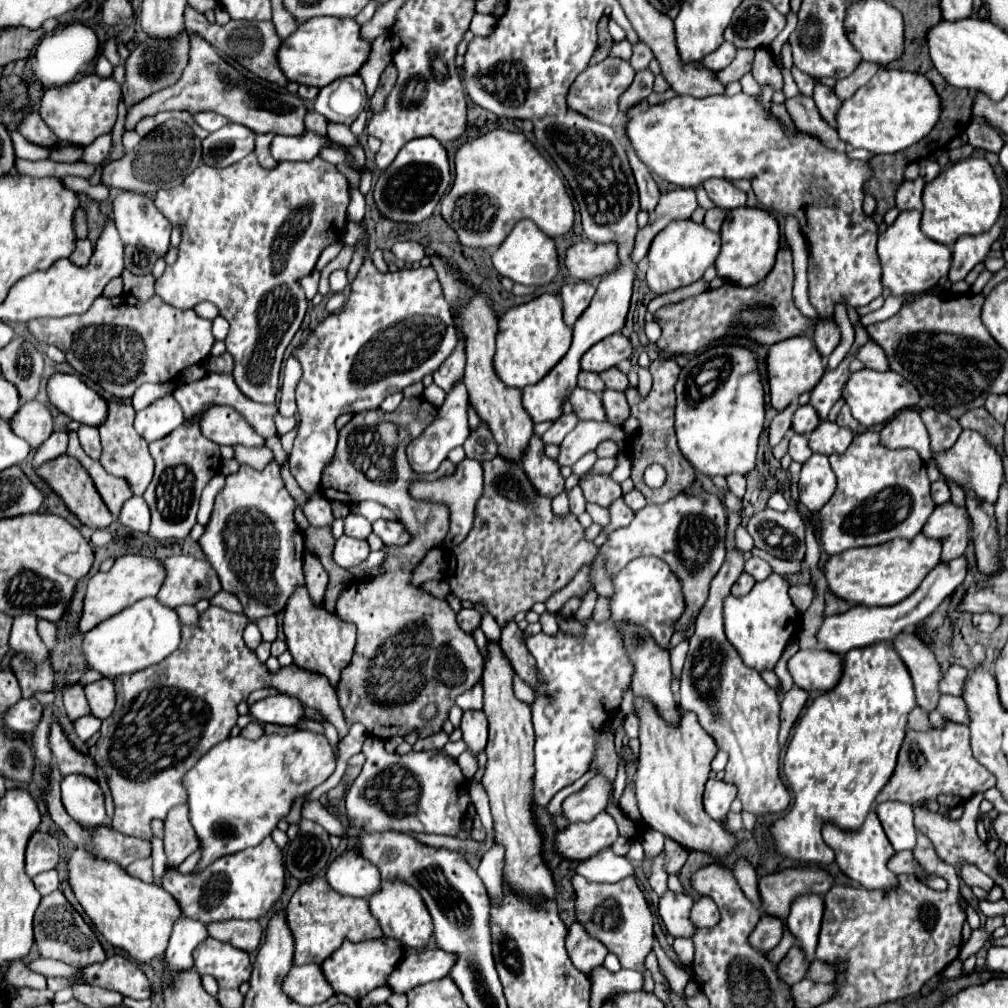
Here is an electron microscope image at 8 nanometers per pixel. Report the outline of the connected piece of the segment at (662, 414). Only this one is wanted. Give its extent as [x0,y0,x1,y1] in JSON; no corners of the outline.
[627,358,695,504]

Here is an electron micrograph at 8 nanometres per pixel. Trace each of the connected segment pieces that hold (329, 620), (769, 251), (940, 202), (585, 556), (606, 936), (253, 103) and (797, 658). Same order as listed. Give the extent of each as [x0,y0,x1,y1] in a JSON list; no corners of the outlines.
[[283,588,355,688],[715,206,781,286],[921,158,1001,246],[445,456,599,626],[573,876,653,972],[125,34,307,136],[787,648,843,692]]

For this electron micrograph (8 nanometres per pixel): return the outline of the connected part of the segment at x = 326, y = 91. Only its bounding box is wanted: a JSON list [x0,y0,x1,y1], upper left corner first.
[315,80,353,124]

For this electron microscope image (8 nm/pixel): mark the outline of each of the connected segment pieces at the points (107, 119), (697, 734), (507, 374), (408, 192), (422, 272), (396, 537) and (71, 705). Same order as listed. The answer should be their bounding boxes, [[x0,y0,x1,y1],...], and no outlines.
[[39,74,121,146],[635,698,737,862],[493,294,571,388],[373,136,451,224],[289,250,455,494],[373,520,411,546],[63,684,89,720]]

